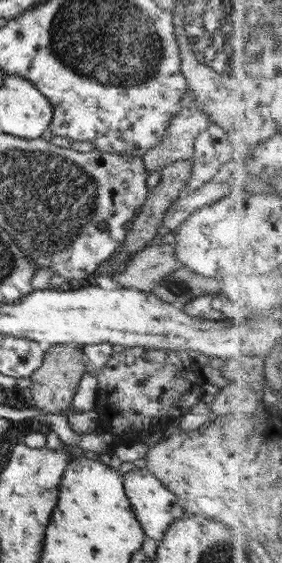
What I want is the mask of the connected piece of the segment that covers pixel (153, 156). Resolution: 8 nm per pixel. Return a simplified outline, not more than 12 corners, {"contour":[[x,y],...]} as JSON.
{"contour":[[186,102],[143,154],[146,174],[193,154],[209,116]]}

